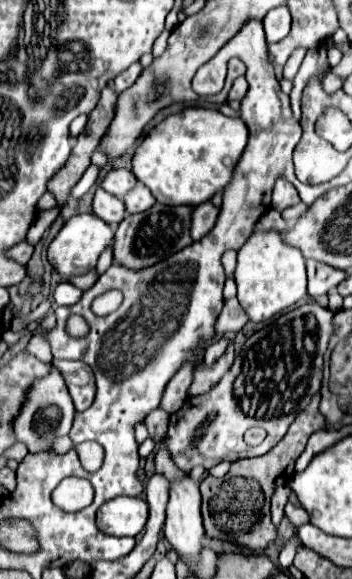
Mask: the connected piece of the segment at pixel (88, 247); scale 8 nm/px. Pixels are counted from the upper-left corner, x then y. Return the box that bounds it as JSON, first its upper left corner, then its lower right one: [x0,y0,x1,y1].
[47,214,113,276]

